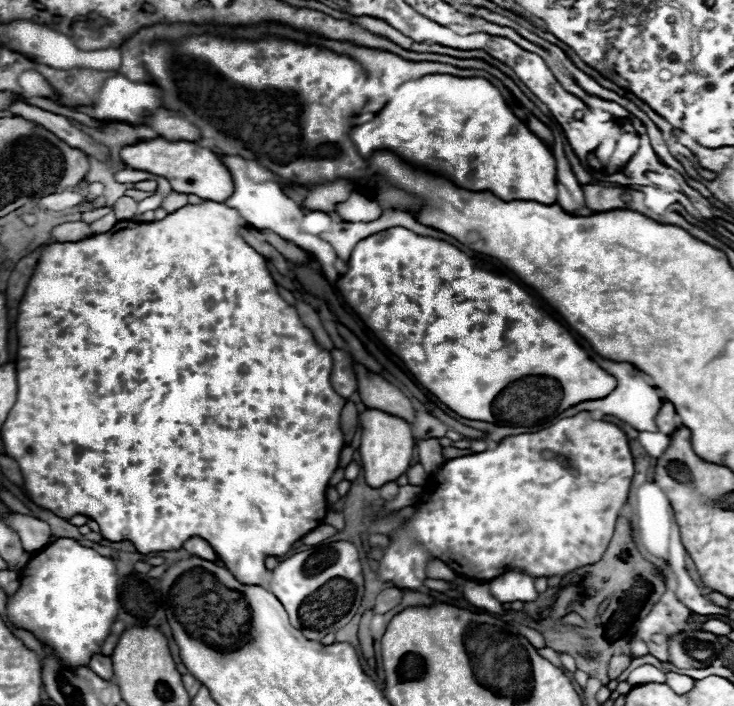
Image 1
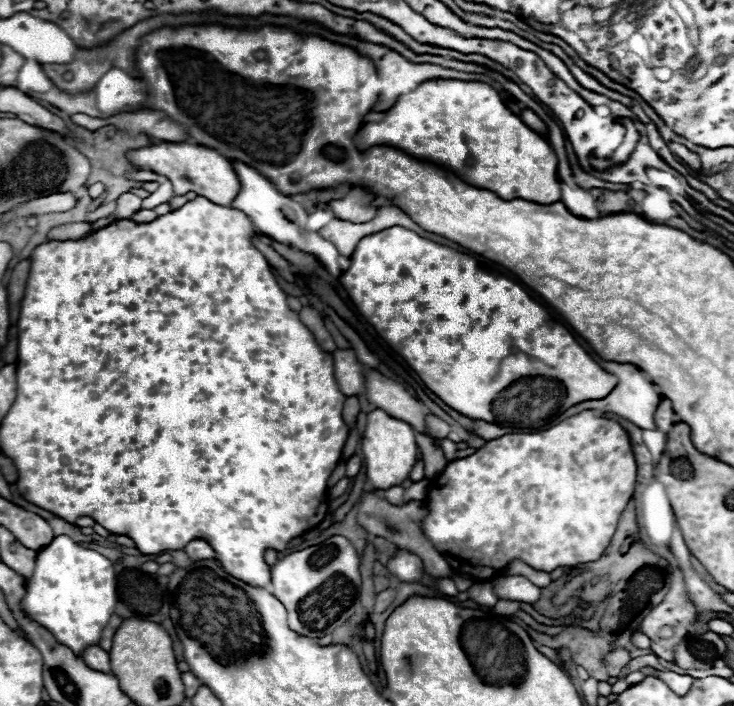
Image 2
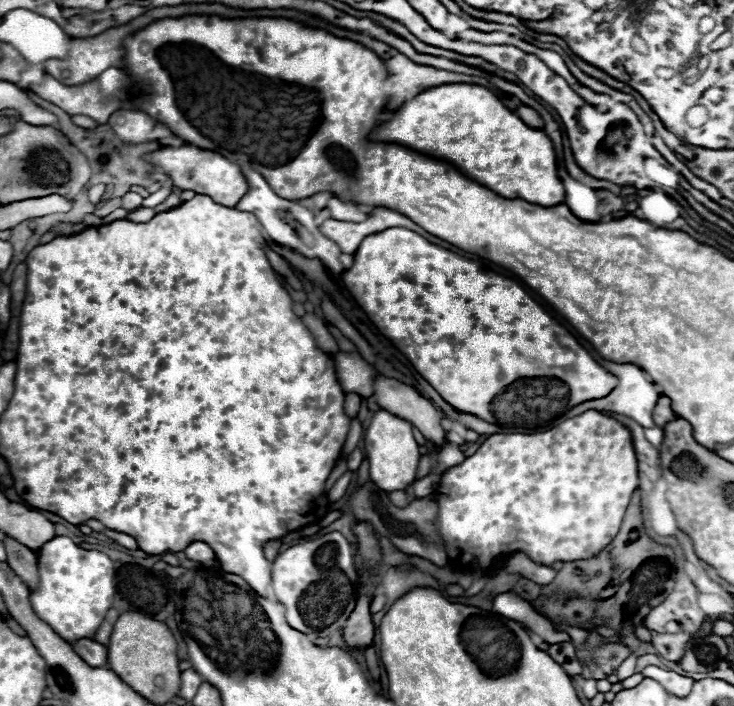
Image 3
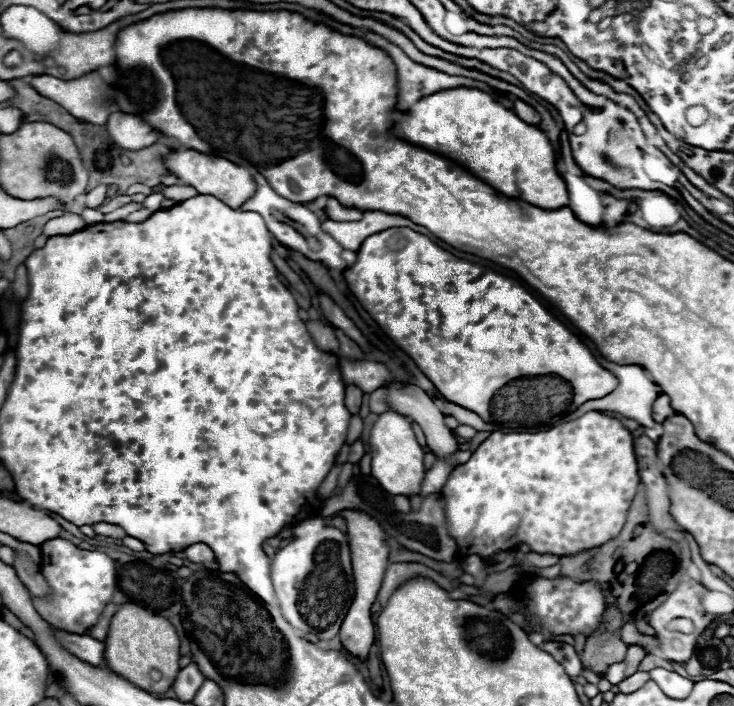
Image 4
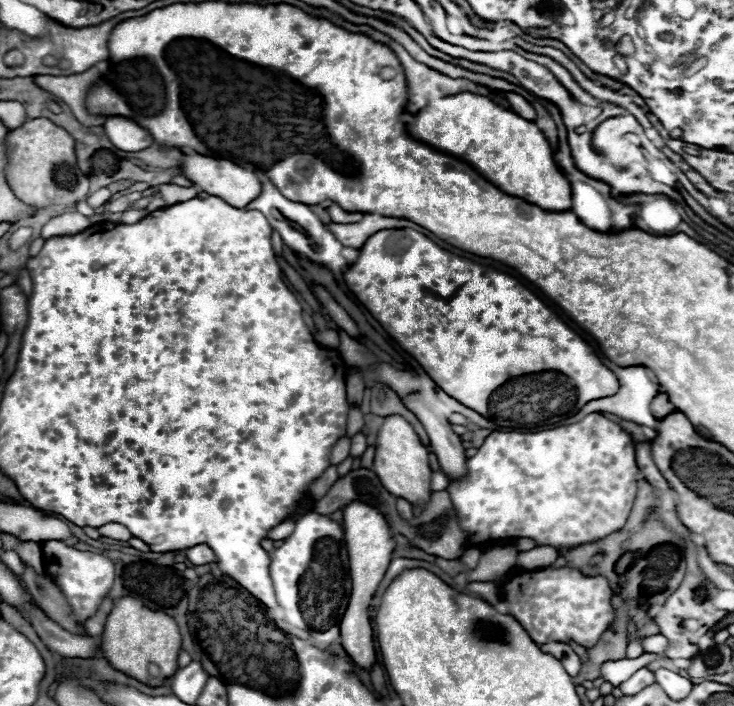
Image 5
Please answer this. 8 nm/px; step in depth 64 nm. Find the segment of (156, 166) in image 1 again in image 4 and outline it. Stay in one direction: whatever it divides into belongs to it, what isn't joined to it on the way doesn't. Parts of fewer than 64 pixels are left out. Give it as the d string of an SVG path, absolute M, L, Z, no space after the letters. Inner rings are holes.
M176 150L170 158L166 158L166 166L170 166L170 172L176 174L186 186L196 188L198 194L216 196L230 208L240 208L256 192L254 176L226 158L210 158L210 154L198 154L196 150Z

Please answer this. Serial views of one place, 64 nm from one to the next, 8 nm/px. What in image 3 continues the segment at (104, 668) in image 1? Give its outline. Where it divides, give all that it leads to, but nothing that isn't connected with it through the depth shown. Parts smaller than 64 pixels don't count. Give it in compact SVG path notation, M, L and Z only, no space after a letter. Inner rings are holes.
M82 638L70 646L92 668L106 668L108 666L108 652L106 652L106 646L102 646L100 642L90 640L90 638Z

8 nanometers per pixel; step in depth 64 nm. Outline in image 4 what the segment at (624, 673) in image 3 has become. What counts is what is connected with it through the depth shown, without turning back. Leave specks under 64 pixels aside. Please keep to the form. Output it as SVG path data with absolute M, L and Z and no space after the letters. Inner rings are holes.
M628 646L628 652L626 652L626 676L632 676L638 668L638 662L646 656L646 652L640 648L640 646Z

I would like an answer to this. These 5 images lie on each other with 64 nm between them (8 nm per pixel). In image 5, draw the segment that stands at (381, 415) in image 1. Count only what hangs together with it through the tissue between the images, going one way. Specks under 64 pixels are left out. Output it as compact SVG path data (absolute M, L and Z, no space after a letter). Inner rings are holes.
M386 416L384 424L376 438L376 456L372 470L378 474L382 486L400 498L406 498L414 506L426 506L430 502L430 478L432 468L428 464L428 448L420 442L418 434L414 432L412 424L406 422L402 416Z

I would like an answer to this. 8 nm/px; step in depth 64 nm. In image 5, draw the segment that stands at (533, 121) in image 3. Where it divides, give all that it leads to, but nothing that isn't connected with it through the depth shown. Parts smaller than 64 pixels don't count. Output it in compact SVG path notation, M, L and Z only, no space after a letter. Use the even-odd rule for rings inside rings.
M504 92L504 98L510 102L512 110L514 110L516 114L520 114L522 118L526 118L526 120L534 120L534 118L536 118L534 108L532 108L530 102L524 100L520 94L516 94L516 92Z

